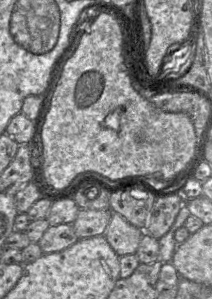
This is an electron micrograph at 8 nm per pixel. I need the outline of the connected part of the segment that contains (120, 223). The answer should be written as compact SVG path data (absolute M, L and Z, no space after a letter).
M112 212L104 233L106 240L119 257L135 254L143 235L144 230L133 226L116 212Z

